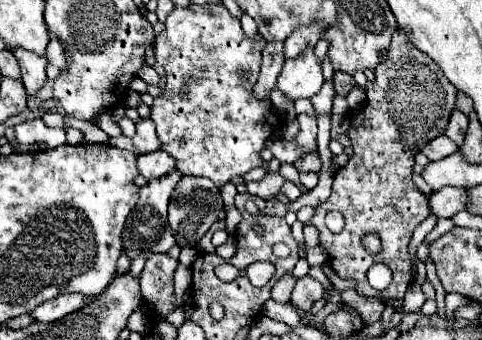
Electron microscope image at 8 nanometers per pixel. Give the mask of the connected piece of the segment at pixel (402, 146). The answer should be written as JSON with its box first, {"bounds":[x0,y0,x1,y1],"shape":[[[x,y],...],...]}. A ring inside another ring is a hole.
{"bounds":[311,29,457,301],"shape":[[[397,29],[383,61],[375,67],[375,81],[365,85],[365,93],[367,101],[363,109],[345,115],[349,117],[347,137],[351,139],[353,155],[347,165],[335,173],[331,197],[317,207],[311,225],[319,229],[321,245],[327,249],[335,273],[341,279],[353,279],[359,295],[381,301],[403,299],[407,287],[413,283],[409,241],[413,231],[429,215],[427,197],[411,179],[415,155],[431,139],[445,133],[447,121],[455,111],[457,89],[447,81],[433,59],[421,53],[407,35]],[[329,211],[343,213],[345,227],[341,233],[327,231],[325,215]],[[367,233],[377,233],[383,241],[377,255],[369,255],[361,245],[361,237]],[[375,261],[385,263],[393,273],[393,281],[385,291],[375,291],[367,281],[367,269]]]}

